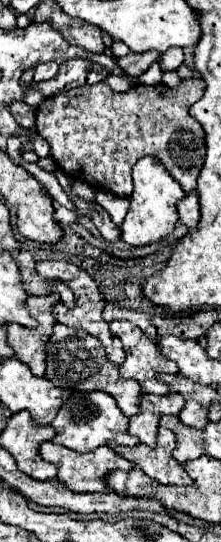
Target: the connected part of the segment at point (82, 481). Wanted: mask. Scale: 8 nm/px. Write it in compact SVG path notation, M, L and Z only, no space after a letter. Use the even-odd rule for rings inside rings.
M42 443L40 445L40 455L54 463L58 467L58 479L74 493L92 493L92 491L108 491L108 485L106 485L106 477L108 473L112 473L114 469L132 469L134 463L126 461L124 457L116 455L110 447L100 447L96 451L90 451L90 453L74 453L62 445L56 445L56 443Z

